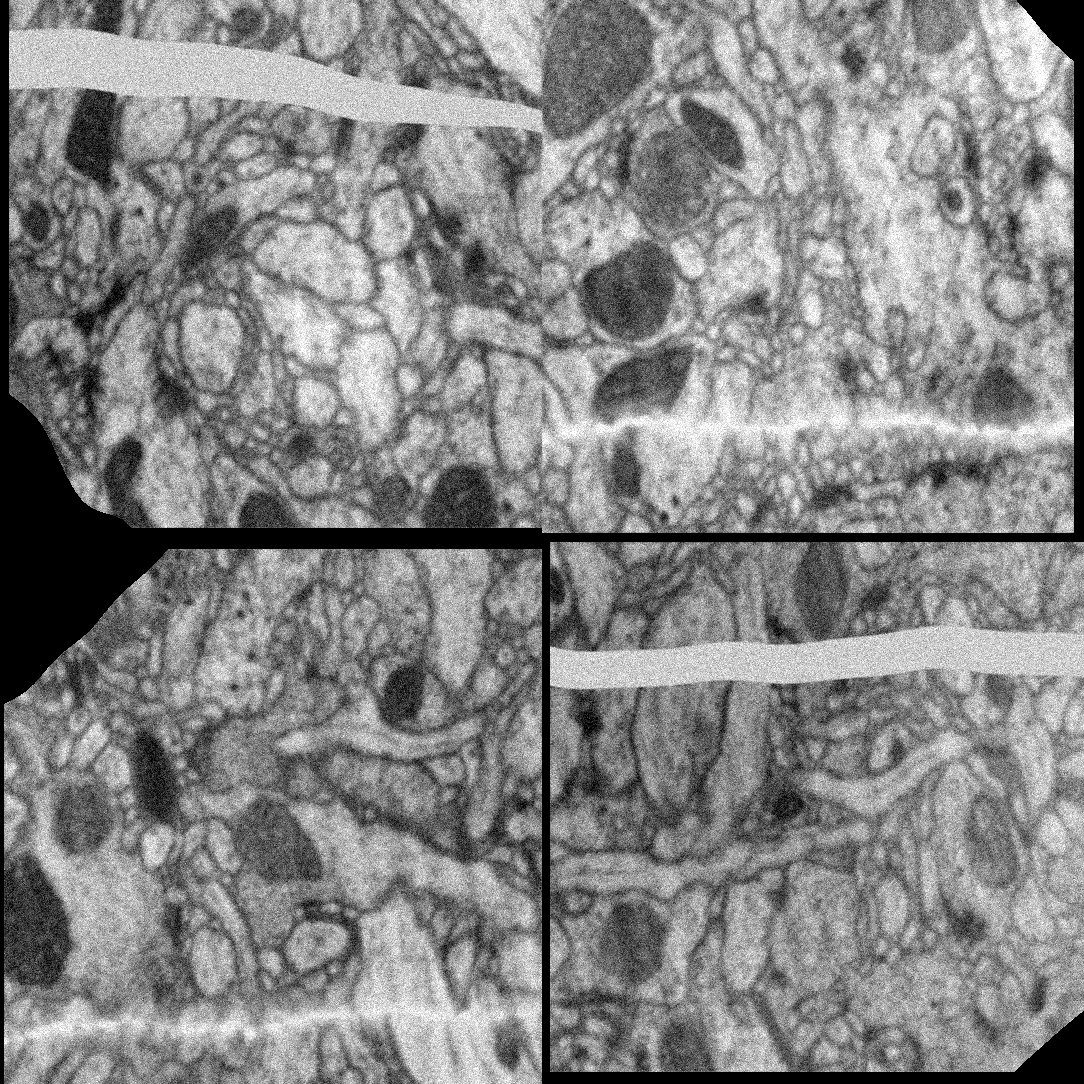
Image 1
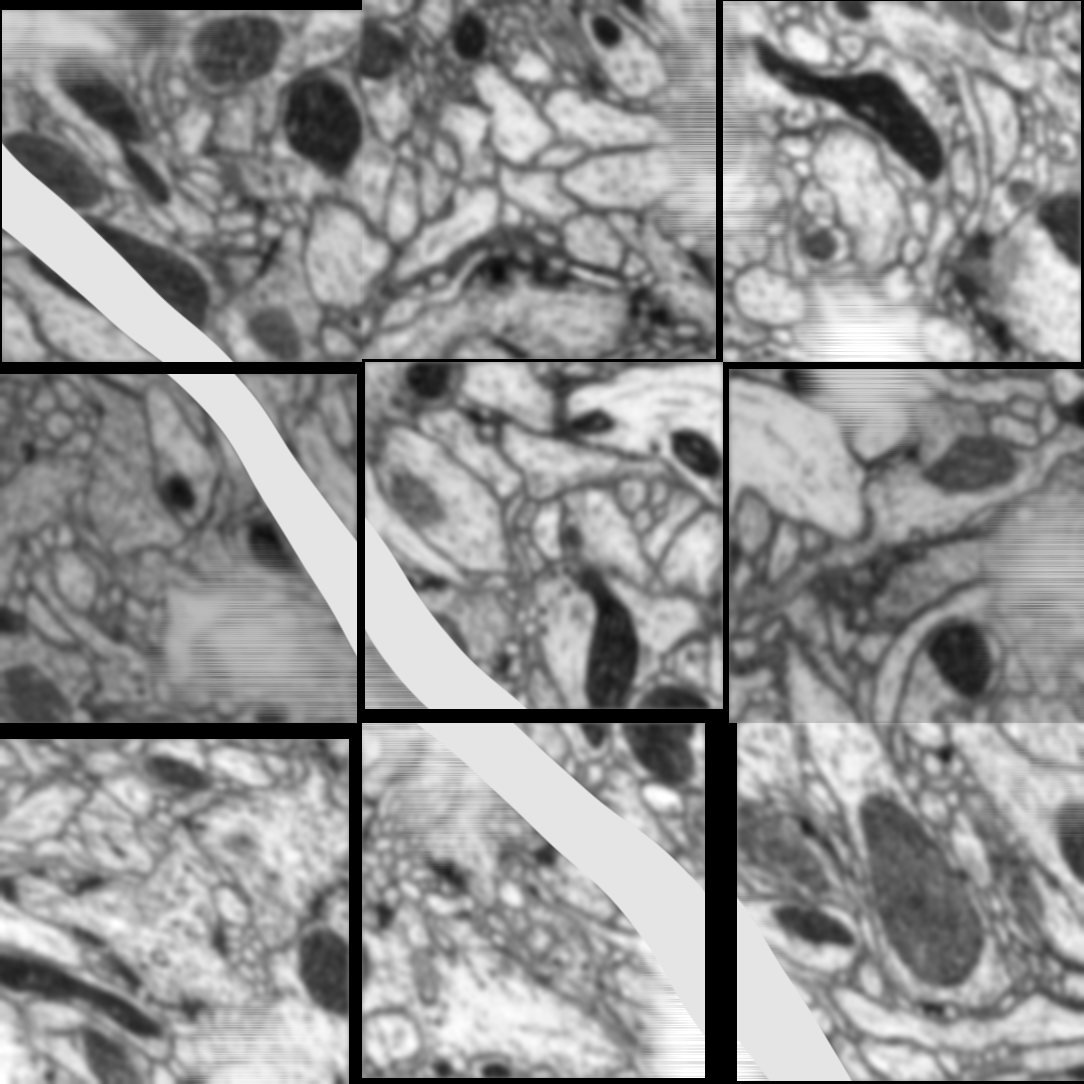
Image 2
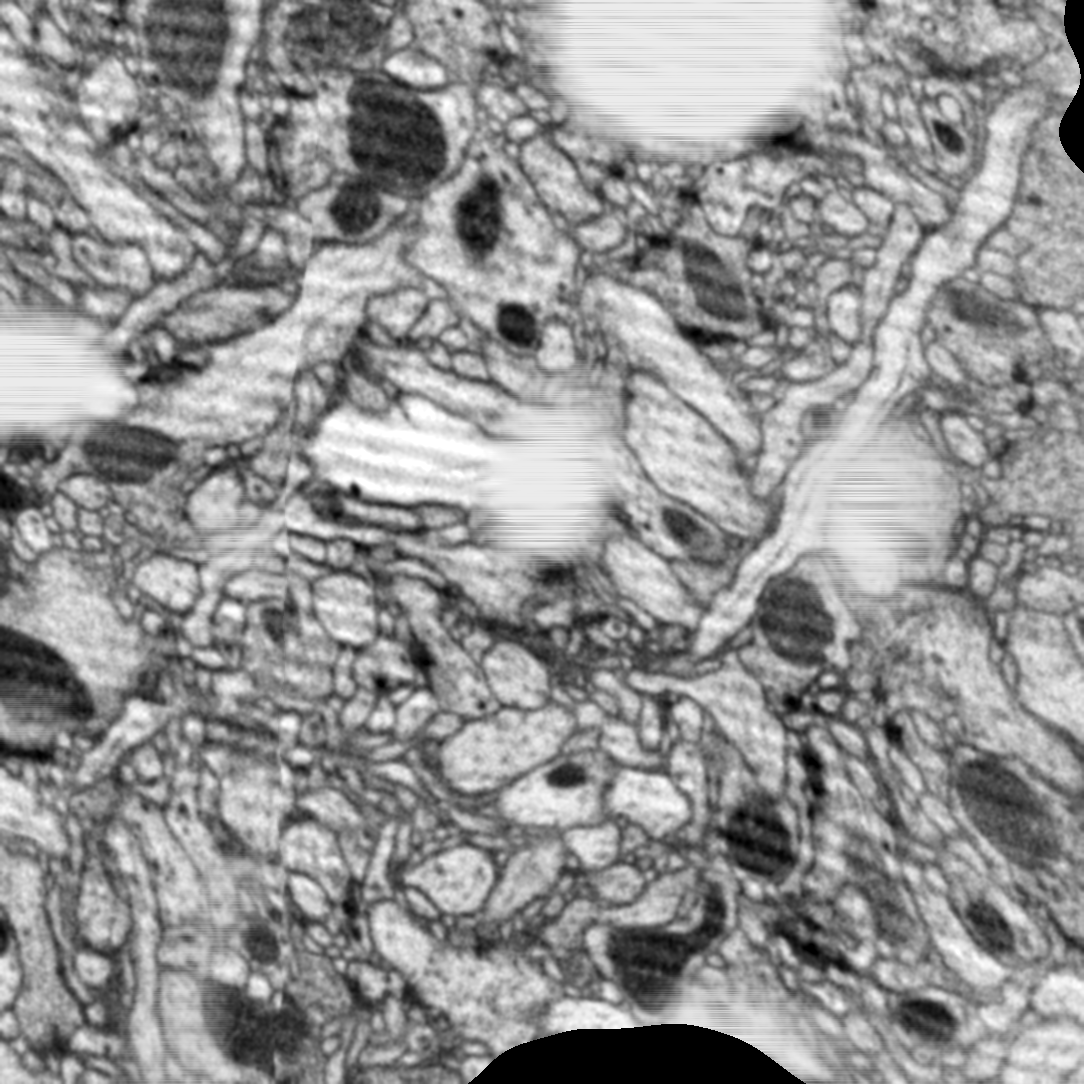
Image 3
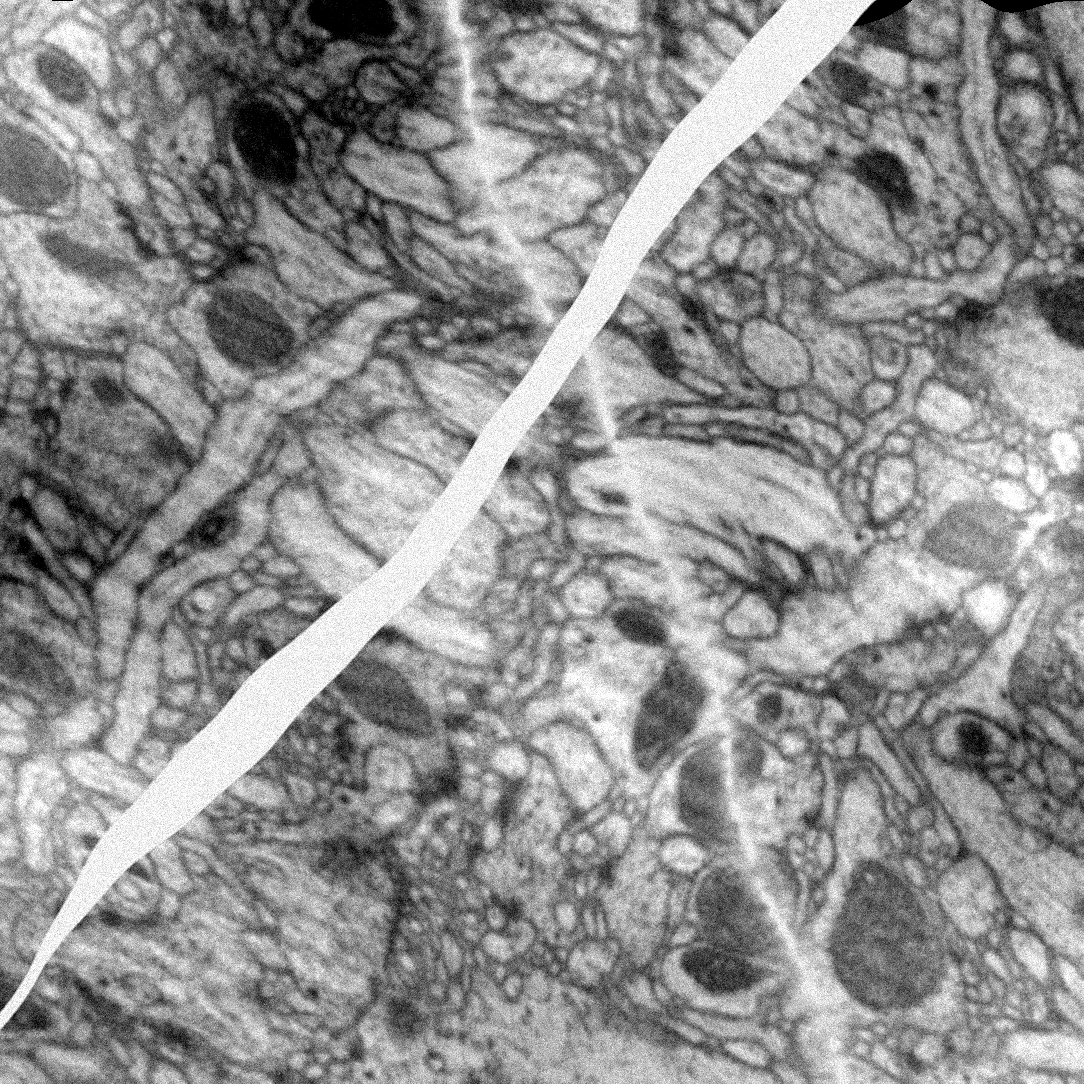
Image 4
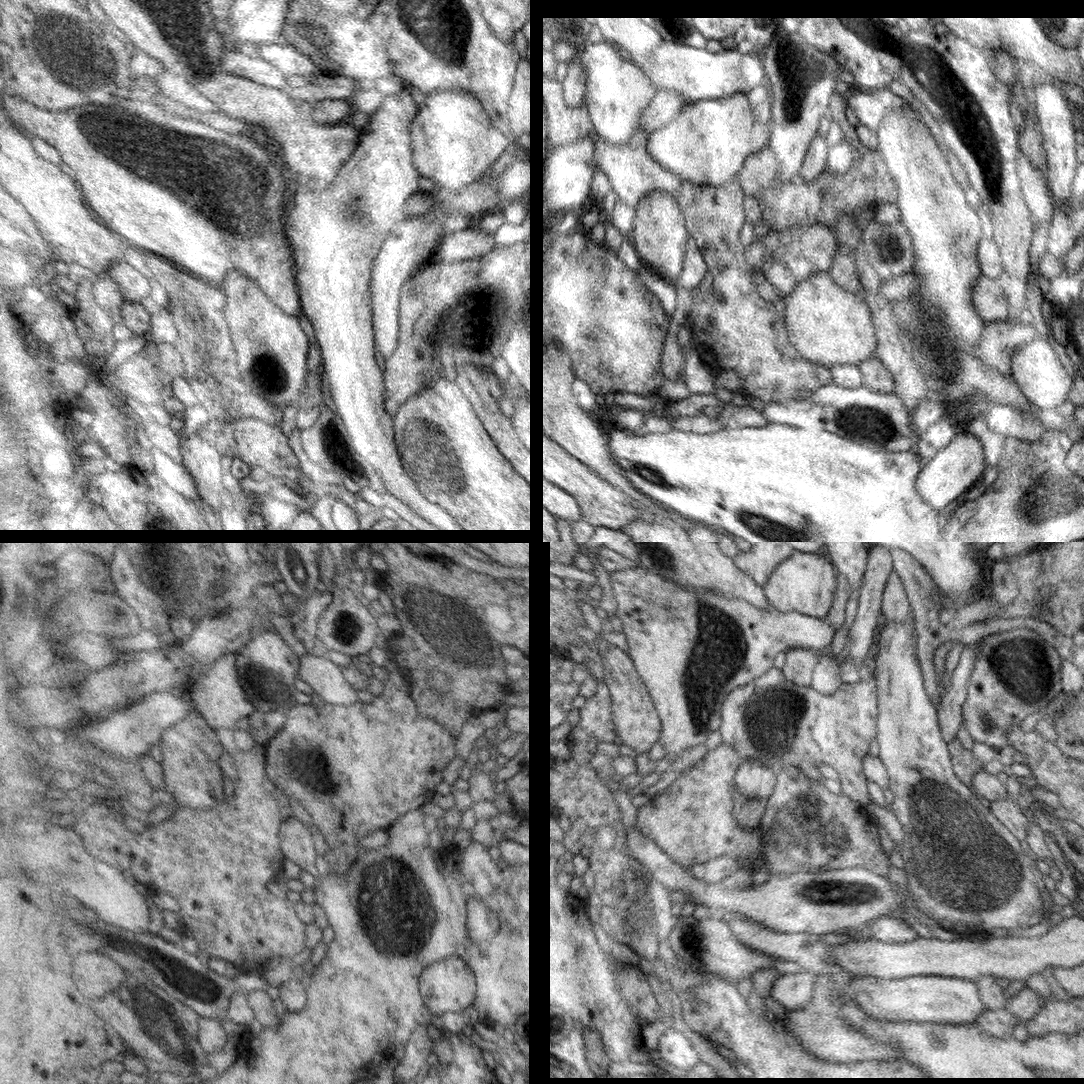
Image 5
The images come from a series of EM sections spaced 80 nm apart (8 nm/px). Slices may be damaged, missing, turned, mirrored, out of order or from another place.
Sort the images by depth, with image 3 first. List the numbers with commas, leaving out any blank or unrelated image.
3, 4, 1, 2, 5

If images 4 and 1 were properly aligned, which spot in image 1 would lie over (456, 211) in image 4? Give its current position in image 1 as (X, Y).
(372, 335)

